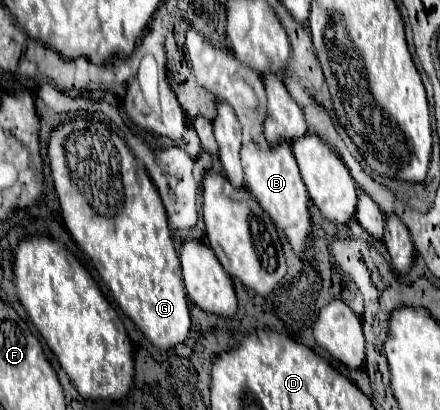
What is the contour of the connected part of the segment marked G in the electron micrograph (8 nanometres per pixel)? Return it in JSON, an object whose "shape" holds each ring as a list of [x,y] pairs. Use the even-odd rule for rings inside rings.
{"shape":[[[75,119],[57,127],[49,137],[49,163],[53,171],[55,191],[61,203],[63,221],[91,263],[107,283],[111,295],[123,313],[141,329],[141,333],[161,351],[185,343],[191,317],[189,303],[181,279],[181,263],[169,233],[165,207],[151,183],[149,175],[139,167],[137,159],[127,151],[123,139],[105,123],[91,119]]]}

